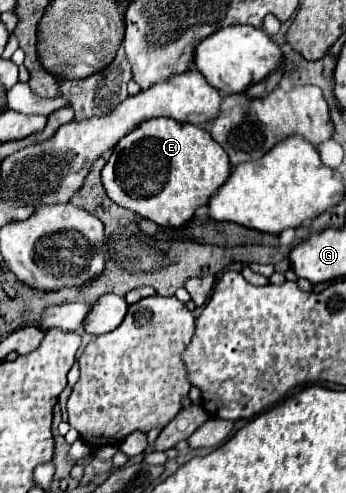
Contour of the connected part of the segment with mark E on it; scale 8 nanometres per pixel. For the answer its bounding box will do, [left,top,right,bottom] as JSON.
[102,117,230,227]

